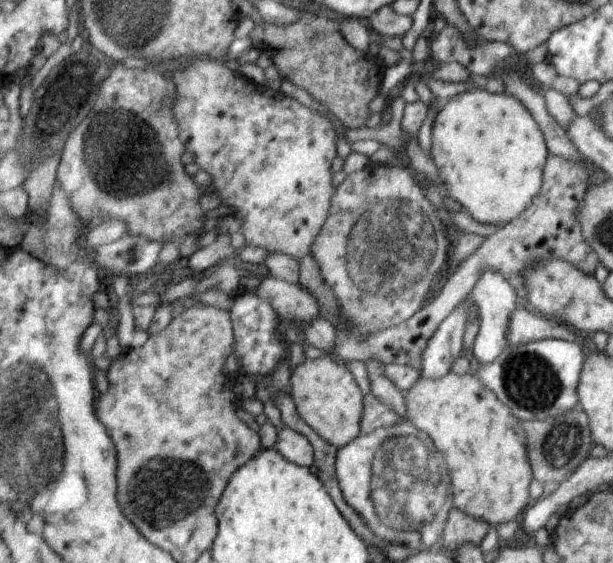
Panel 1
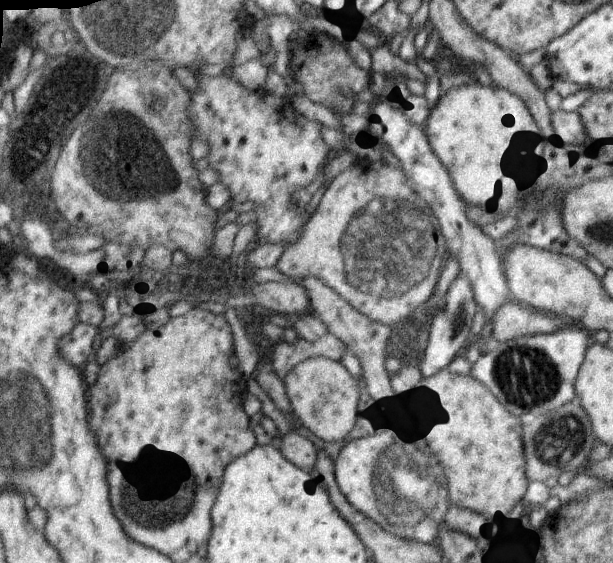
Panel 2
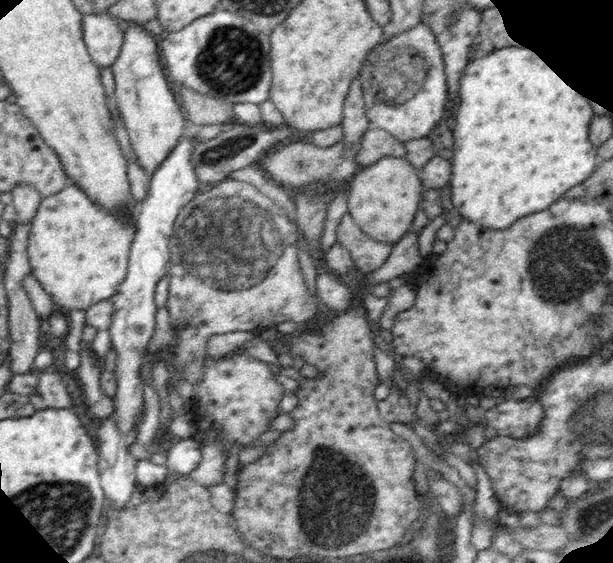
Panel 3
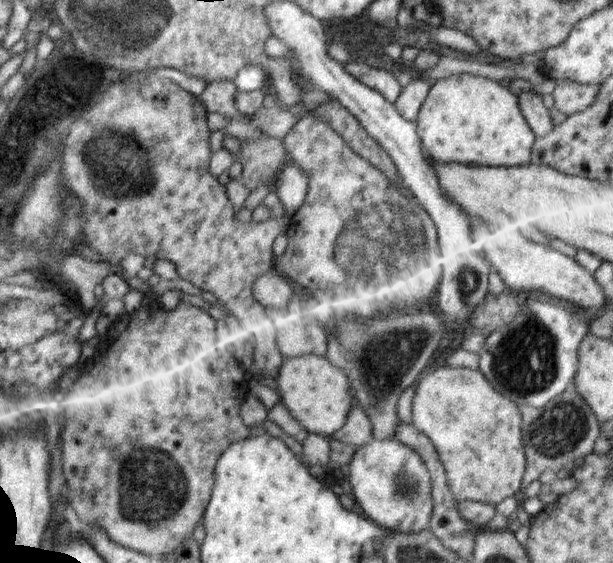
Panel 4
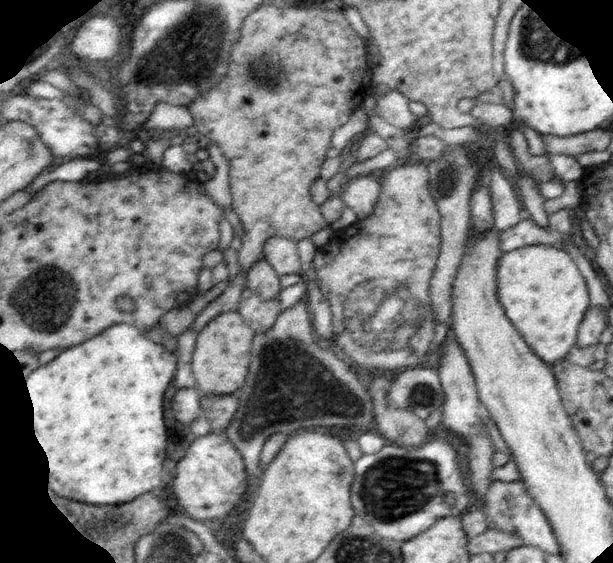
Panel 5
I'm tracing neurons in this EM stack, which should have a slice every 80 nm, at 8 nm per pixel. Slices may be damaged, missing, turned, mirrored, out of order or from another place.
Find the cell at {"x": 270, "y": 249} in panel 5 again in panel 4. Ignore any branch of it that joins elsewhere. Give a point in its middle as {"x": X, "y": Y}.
{"x": 274, "y": 290}

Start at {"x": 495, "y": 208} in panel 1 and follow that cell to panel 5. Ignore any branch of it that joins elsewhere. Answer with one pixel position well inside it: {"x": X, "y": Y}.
{"x": 541, "y": 291}

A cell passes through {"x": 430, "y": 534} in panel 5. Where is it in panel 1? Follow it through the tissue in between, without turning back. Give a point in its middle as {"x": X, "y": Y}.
{"x": 610, "y": 395}

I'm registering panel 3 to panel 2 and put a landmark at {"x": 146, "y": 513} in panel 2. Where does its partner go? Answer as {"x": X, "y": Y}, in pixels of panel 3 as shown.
{"x": 587, "y": 252}

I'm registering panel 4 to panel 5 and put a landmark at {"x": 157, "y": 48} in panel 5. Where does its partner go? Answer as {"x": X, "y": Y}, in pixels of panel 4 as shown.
{"x": 29, "y": 236}

